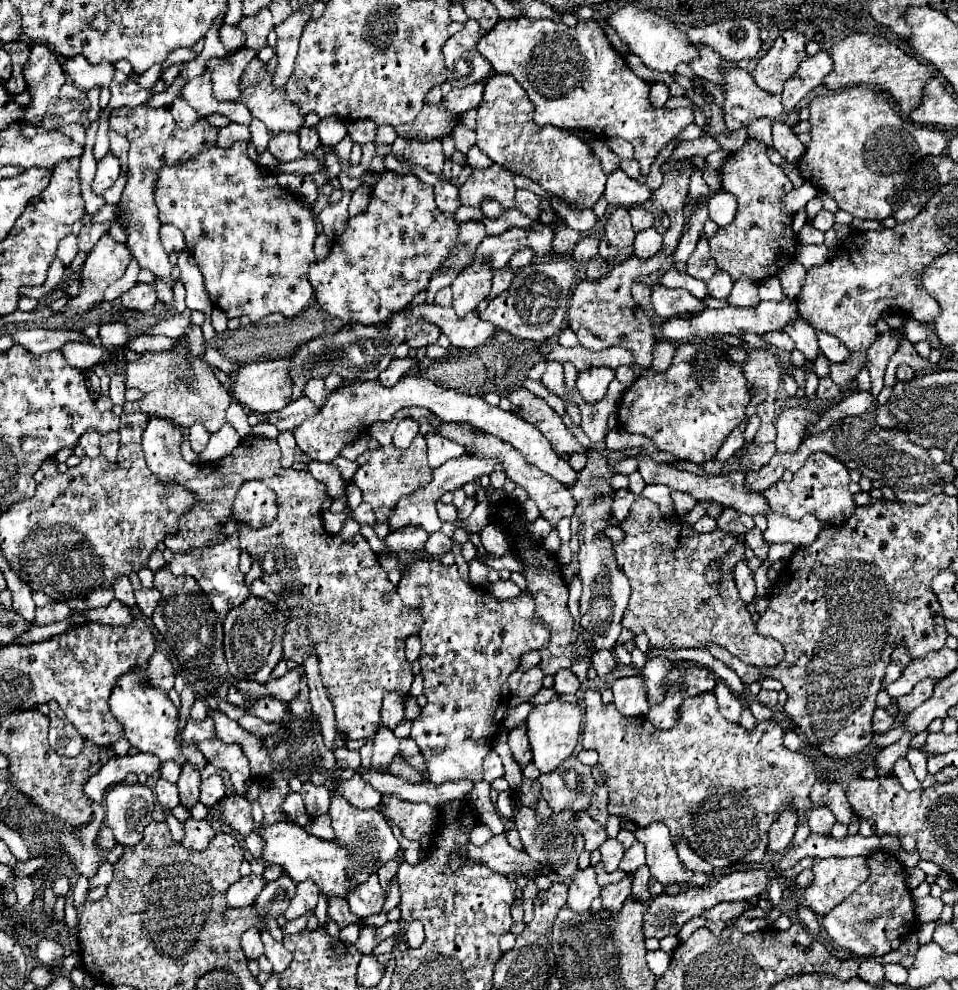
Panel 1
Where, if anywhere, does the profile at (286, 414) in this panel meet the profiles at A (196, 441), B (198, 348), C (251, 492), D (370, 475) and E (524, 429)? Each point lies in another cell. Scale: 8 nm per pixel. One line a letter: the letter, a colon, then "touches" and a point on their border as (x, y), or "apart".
A: apart
B: apart
C: apart
D: apart
E: touches (306, 419)

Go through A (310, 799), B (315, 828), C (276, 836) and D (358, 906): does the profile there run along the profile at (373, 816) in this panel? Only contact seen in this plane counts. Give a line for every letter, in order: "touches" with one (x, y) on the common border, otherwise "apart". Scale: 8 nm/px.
A: touches (329, 799)
B: touches (332, 826)
C: touches (348, 860)
D: touches (365, 880)

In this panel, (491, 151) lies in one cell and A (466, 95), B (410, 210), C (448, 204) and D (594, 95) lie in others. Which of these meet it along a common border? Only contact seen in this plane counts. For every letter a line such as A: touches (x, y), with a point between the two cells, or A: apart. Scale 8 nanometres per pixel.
A: touches (482, 93)
B: apart
C: apart
D: touches (530, 102)

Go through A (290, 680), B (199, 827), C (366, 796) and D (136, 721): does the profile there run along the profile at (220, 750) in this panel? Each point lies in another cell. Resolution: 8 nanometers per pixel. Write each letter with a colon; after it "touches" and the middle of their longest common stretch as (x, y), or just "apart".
A: apart
B: apart
C: apart
D: touches (202, 753)

